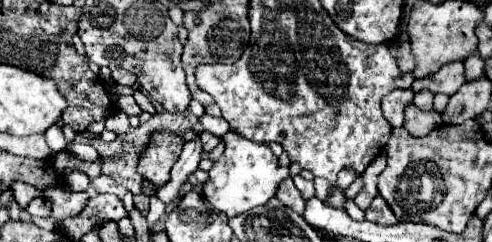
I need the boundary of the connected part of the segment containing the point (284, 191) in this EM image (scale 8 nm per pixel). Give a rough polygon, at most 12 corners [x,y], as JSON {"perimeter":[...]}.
{"perimeter":[[291,177],[277,191],[285,207],[305,213],[305,199]]}

